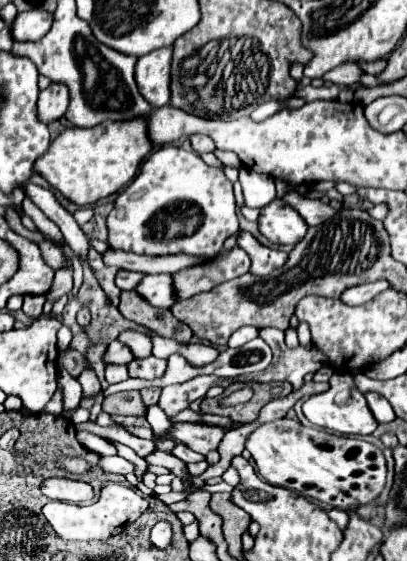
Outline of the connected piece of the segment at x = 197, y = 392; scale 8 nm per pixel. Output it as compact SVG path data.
M198 376L198 378L192 378L190 382L166 386L166 388L162 388L162 396L158 400L158 406L166 412L166 416L174 416L176 412L188 408L190 402L202 400L210 386L224 386L226 388L232 382L234 382L232 378L226 380L226 378L218 378L218 376Z

